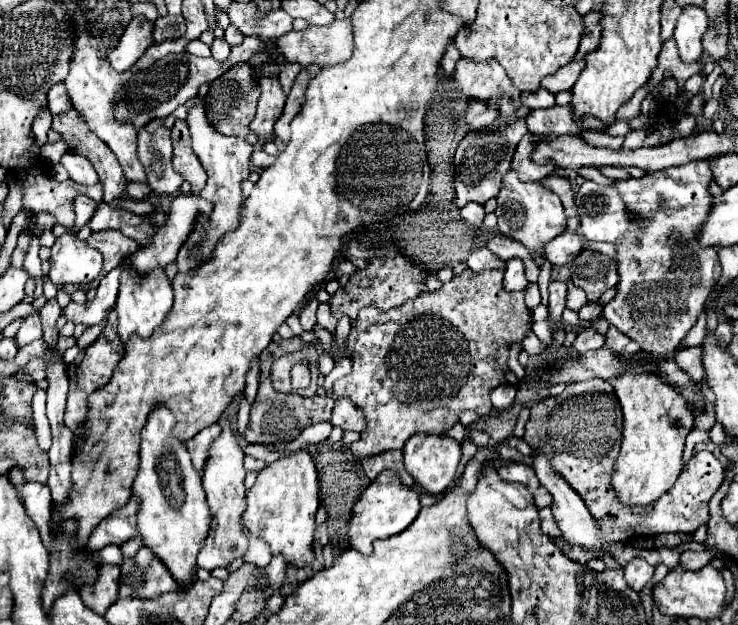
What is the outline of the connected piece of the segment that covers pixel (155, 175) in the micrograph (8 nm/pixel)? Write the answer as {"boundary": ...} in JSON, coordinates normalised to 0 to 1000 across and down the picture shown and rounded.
{"boundary":[[[206,192],[187,211],[187,253],[198,269],[206,307],[238,310],[244,304],[249,288],[233,269],[230,208],[220,202],[220,192]]]}

